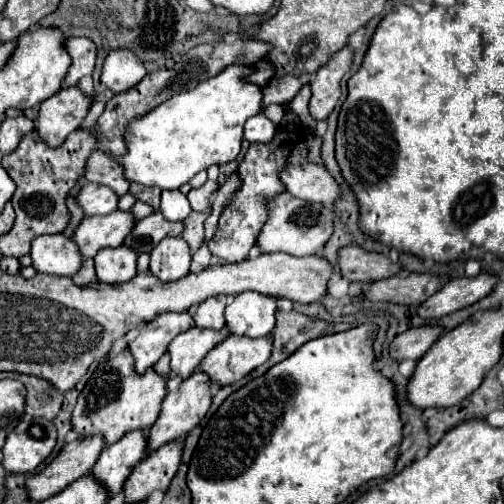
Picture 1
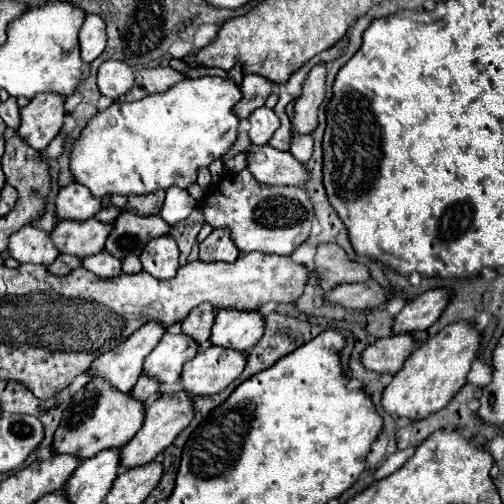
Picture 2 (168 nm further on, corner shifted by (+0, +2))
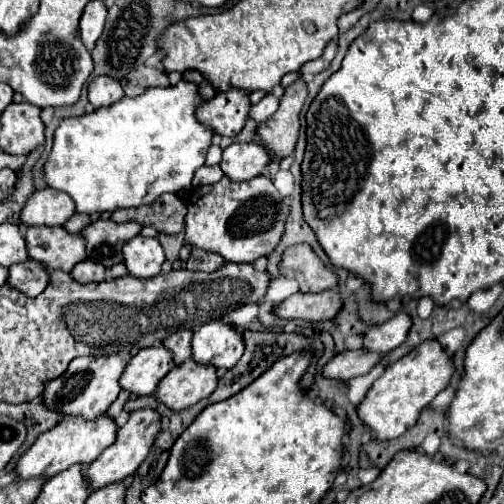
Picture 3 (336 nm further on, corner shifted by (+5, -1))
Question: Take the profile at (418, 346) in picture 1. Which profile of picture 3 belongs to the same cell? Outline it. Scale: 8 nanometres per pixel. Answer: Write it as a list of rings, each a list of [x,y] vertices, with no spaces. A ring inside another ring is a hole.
[[[366,349],[344,351],[334,355],[334,359],[330,359],[322,367],[322,375],[334,381],[348,381],[358,375],[366,375],[374,365],[378,365],[378,361],[380,361],[380,355],[374,355]]]

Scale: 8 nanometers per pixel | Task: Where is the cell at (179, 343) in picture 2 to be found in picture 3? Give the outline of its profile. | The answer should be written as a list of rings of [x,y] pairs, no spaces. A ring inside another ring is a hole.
[[[160,343],[148,349],[140,349],[136,357],[130,359],[118,383],[124,391],[132,395],[150,395],[158,381],[174,367],[170,351]]]

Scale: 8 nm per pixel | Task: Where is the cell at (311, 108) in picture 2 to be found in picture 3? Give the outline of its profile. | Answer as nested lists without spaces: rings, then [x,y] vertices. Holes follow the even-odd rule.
[[[298,79],[284,89],[278,111],[266,123],[260,123],[256,127],[256,133],[260,135],[262,145],[268,151],[270,159],[274,159],[274,155],[278,159],[284,159],[294,153],[294,145],[300,131],[298,113],[304,105],[304,99],[306,85],[302,79]]]

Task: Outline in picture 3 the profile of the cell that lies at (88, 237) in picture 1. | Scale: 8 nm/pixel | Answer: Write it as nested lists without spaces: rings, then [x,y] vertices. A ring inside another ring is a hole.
[[[28,227],[24,239],[26,239],[28,257],[46,267],[48,273],[54,273],[58,269],[70,273],[76,263],[86,259],[86,245],[82,243],[82,235],[70,235],[62,227]]]

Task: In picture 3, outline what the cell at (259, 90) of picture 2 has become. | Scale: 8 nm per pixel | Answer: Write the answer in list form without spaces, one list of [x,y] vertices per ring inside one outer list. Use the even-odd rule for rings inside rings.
[[[232,87],[224,93],[216,93],[212,99],[202,101],[196,107],[196,119],[202,125],[210,127],[216,135],[234,137],[242,131],[248,111],[250,111],[248,93]]]

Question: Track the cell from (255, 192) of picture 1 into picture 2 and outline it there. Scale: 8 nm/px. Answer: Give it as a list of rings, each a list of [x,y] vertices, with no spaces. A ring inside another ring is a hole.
[[[227,228],[213,230],[205,242],[199,244],[199,260],[203,262],[233,262],[239,256],[239,248],[229,236]]]

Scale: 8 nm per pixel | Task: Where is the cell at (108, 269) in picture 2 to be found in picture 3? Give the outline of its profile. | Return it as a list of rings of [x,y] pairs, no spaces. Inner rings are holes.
[[[86,259],[86,261],[80,261],[78,265],[74,265],[74,269],[70,271],[70,277],[84,285],[84,283],[94,283],[94,281],[106,279],[104,273],[106,273],[106,267],[102,269],[102,267],[98,267],[98,263],[90,263]]]

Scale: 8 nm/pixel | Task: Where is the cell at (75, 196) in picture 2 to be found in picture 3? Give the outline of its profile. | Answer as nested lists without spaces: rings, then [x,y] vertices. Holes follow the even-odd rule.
[[[34,191],[22,211],[20,211],[20,223],[24,225],[64,225],[74,215],[74,201],[68,195],[62,195],[62,191]]]

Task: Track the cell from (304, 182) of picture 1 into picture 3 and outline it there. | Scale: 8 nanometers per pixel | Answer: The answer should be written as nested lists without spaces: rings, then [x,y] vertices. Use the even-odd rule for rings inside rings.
[[[232,143],[224,149],[224,159],[220,167],[224,175],[232,181],[252,179],[254,175],[262,175],[270,163],[266,149],[256,143]]]

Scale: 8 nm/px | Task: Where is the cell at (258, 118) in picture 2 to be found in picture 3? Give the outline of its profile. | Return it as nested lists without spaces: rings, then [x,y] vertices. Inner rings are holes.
[[[266,93],[264,99],[260,99],[252,109],[250,109],[250,117],[256,121],[256,123],[262,123],[266,121],[276,109],[278,109],[278,97],[272,95],[272,93]]]

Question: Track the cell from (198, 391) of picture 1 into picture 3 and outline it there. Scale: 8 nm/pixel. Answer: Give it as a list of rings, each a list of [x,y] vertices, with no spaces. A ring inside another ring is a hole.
[[[140,409],[130,413],[130,419],[126,421],[124,427],[116,429],[116,441],[102,451],[102,455],[88,465],[84,471],[84,479],[90,489],[100,489],[110,483],[120,483],[126,477],[134,475],[134,471],[140,467],[140,463],[146,459],[156,435],[160,431],[160,415],[152,409]]]

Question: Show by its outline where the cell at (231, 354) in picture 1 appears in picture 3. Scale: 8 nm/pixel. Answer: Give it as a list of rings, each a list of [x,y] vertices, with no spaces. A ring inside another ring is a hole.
[[[192,359],[174,367],[156,387],[156,401],[172,411],[188,409],[216,389],[218,377],[214,367],[198,367]]]

